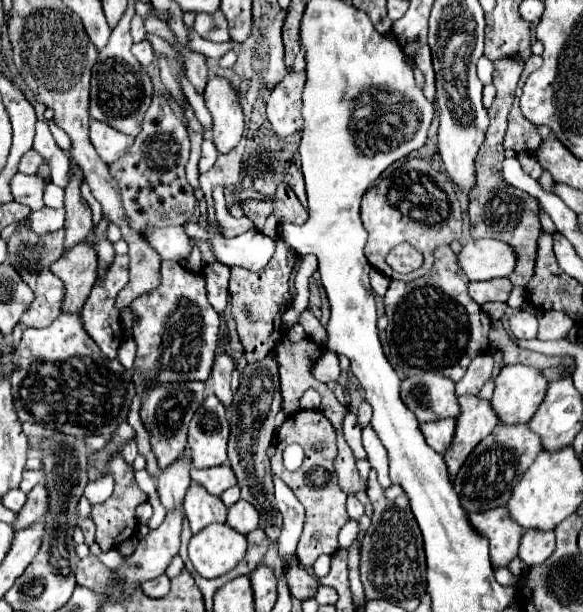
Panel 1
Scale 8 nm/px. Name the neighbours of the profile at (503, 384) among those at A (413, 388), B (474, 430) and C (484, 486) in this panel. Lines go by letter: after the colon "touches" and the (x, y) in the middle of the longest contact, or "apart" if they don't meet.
A: apart
B: touches (494, 410)
C: touches (513, 423)

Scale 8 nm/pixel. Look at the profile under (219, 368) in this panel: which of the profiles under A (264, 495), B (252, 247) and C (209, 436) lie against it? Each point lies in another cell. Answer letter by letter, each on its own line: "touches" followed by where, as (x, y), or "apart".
A: touches (231, 401)
B: apart
C: touches (219, 399)

